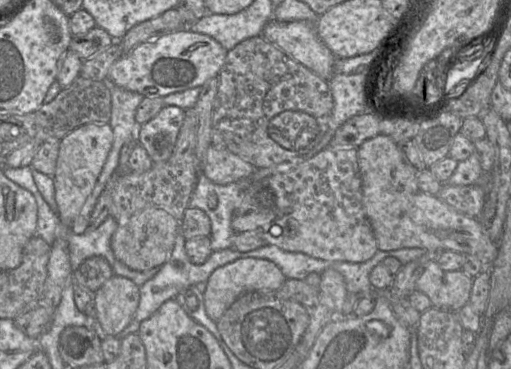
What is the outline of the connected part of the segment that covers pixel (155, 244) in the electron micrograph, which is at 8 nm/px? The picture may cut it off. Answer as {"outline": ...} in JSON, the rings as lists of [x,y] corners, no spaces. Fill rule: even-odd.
{"outline":[[[147,207],[126,221],[118,222],[111,238],[111,248],[115,257],[131,270],[159,268],[168,259],[179,232],[179,220],[162,208]]]}

